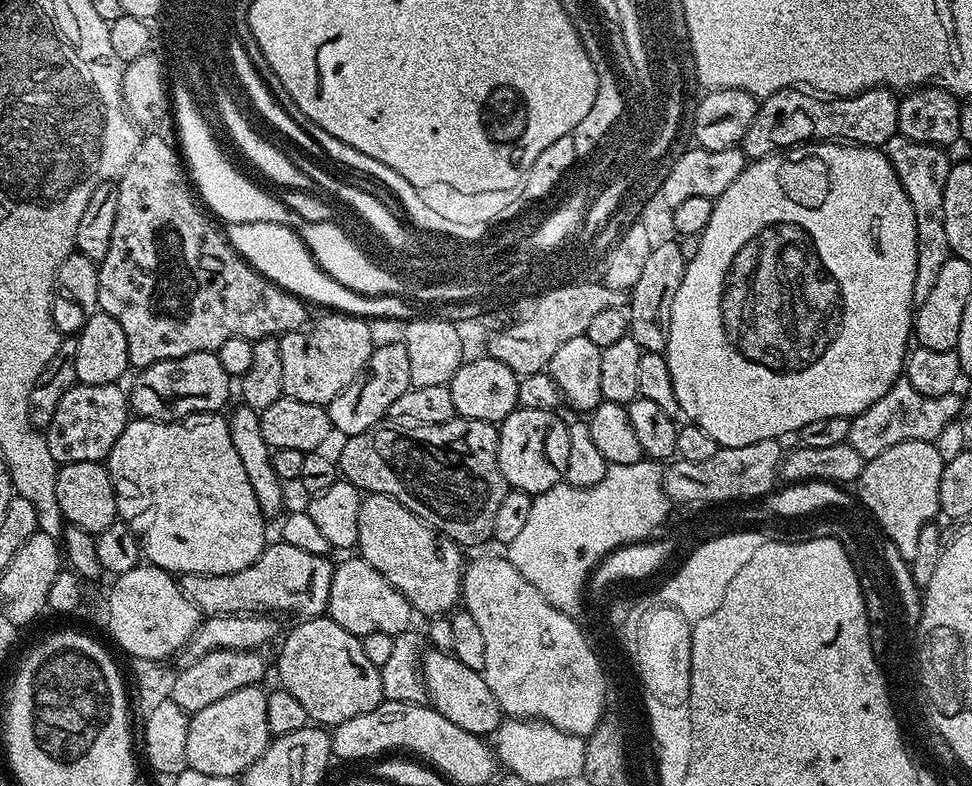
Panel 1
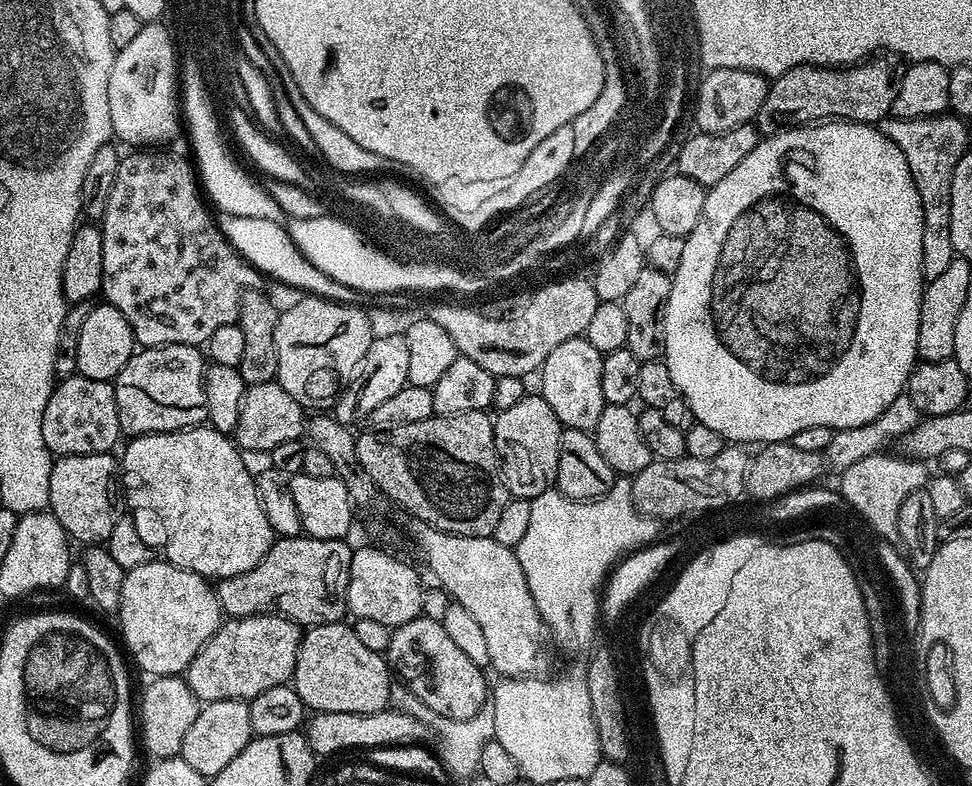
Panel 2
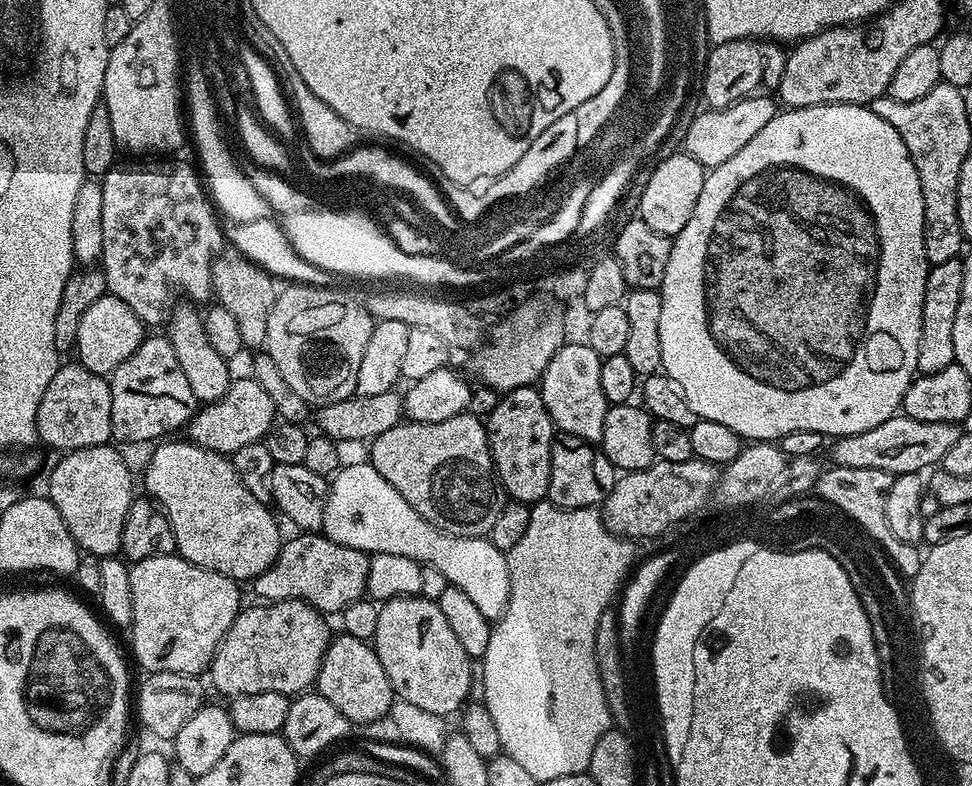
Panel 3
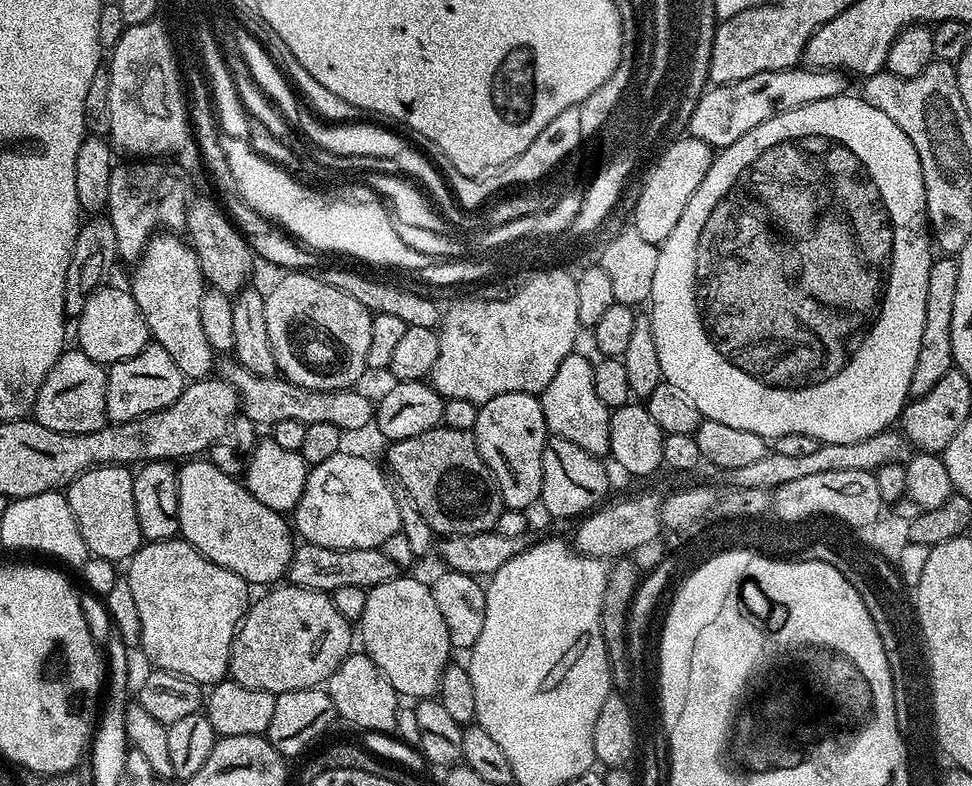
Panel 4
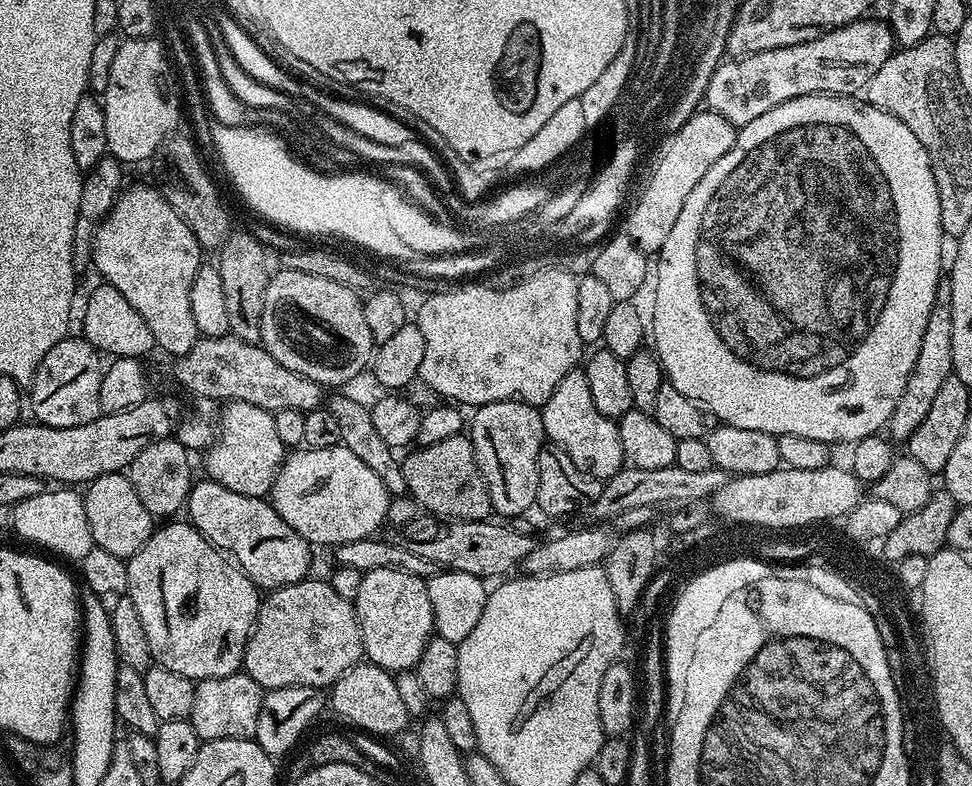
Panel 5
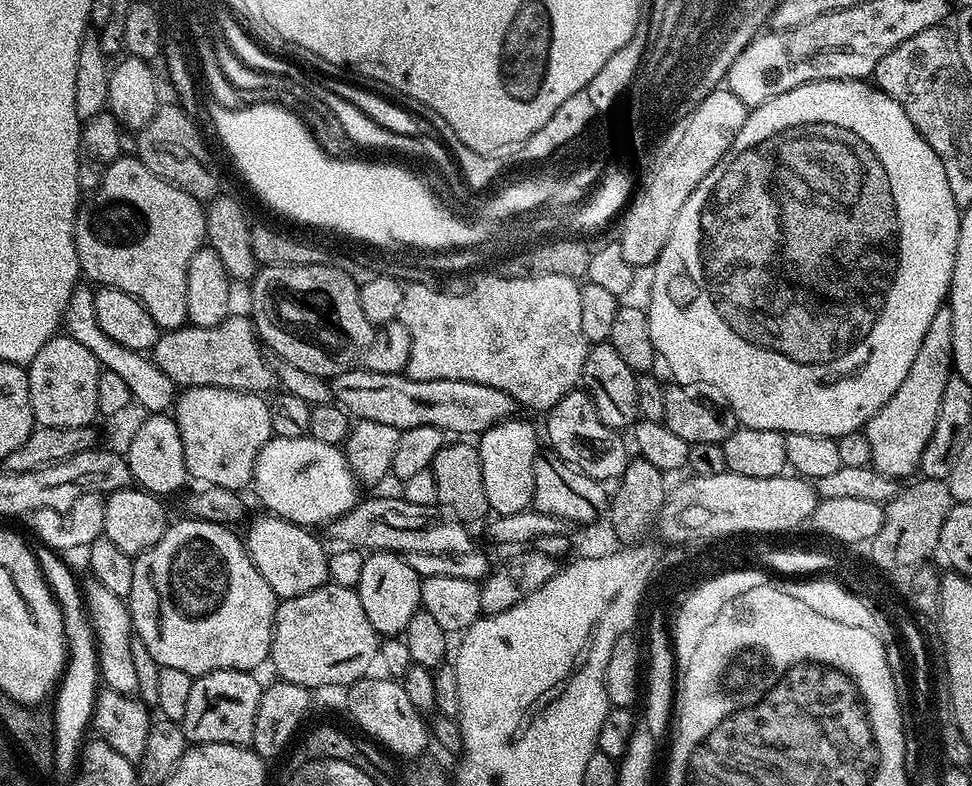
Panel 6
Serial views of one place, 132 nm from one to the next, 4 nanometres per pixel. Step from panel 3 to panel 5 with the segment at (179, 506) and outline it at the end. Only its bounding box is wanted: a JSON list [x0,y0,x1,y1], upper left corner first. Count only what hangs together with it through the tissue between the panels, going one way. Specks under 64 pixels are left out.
[187,479,313,590]

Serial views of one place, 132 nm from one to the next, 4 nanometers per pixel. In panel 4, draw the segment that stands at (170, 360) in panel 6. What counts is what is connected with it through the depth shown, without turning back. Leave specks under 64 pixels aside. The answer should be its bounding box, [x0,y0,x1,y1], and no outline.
[226,363,374,434]

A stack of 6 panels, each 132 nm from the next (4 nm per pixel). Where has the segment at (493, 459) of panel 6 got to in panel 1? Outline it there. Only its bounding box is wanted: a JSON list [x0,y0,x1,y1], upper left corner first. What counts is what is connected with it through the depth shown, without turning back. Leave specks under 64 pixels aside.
[498,407,570,494]

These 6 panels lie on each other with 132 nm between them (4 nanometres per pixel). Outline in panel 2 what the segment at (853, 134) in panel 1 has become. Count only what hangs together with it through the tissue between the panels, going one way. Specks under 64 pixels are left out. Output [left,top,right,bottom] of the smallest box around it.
[754,58,897,134]

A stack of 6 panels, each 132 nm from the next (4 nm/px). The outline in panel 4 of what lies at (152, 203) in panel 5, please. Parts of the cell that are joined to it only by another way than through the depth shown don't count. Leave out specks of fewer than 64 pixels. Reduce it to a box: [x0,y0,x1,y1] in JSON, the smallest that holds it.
[130,234,214,381]

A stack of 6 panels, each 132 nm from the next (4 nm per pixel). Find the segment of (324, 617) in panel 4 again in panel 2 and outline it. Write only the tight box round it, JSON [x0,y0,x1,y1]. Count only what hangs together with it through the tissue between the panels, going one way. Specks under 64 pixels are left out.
[186,614,301,704]

